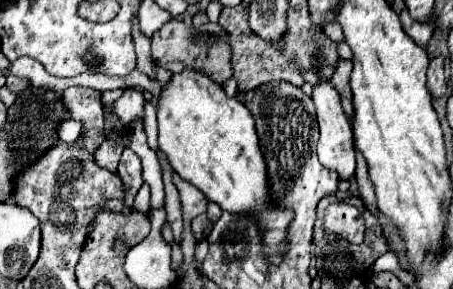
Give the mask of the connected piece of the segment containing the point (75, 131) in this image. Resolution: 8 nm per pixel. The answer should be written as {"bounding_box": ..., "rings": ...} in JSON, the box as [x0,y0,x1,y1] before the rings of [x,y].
{"bounding_box":[60,120,82,144],"rings":[[[66,120],[64,124],[60,124],[60,140],[62,142],[72,144],[72,142],[80,140],[80,136],[82,136],[82,122]]]}

